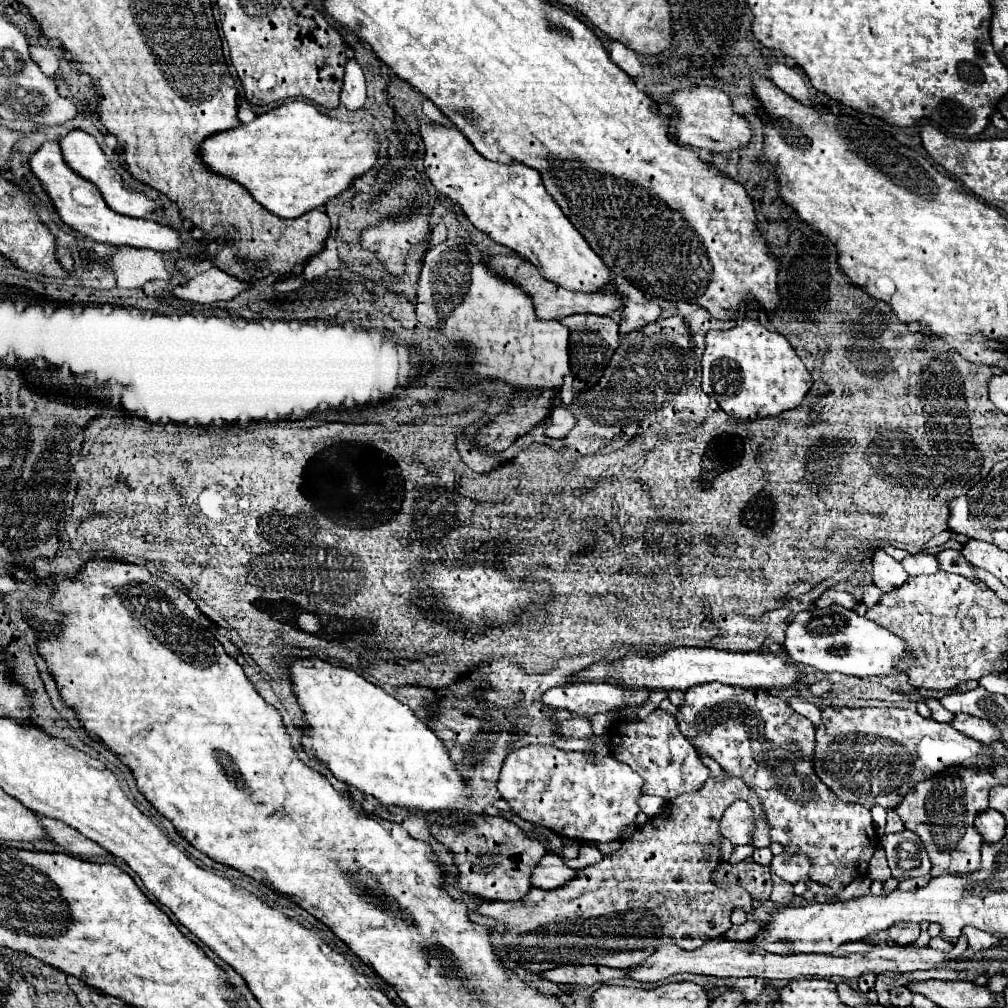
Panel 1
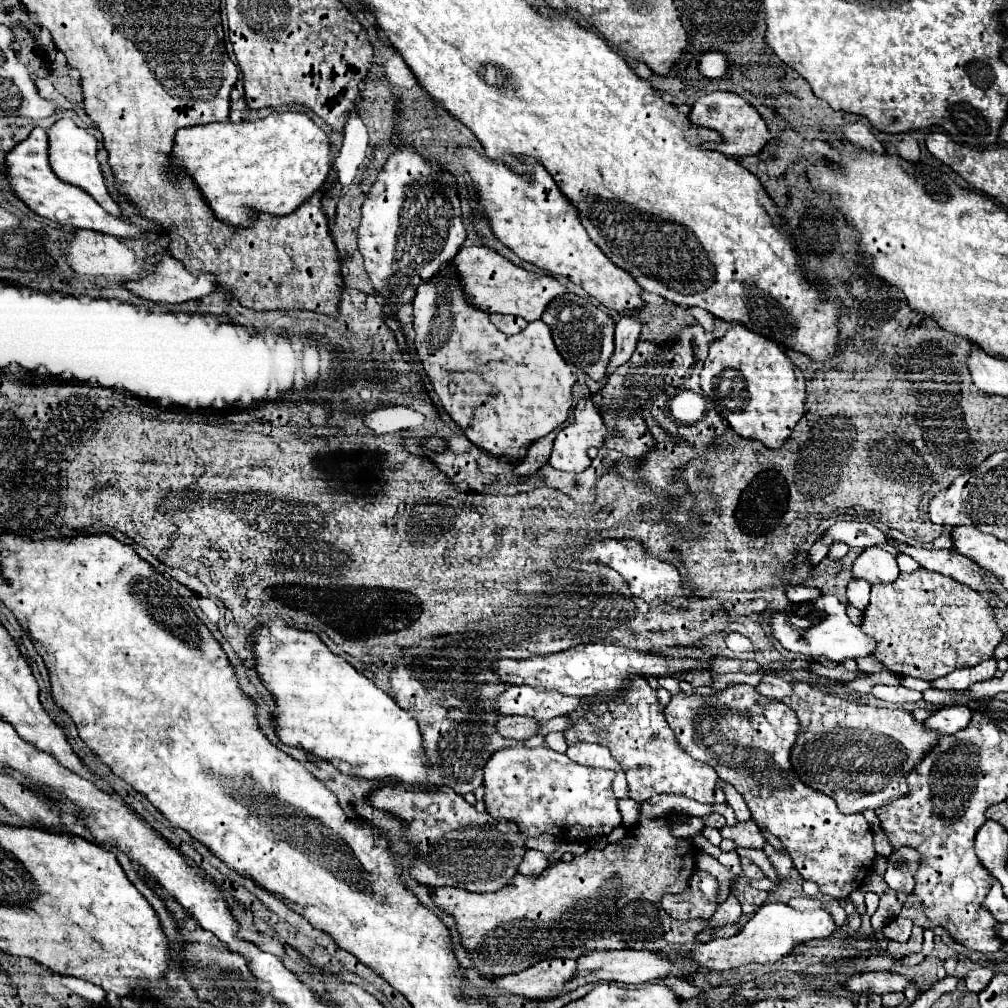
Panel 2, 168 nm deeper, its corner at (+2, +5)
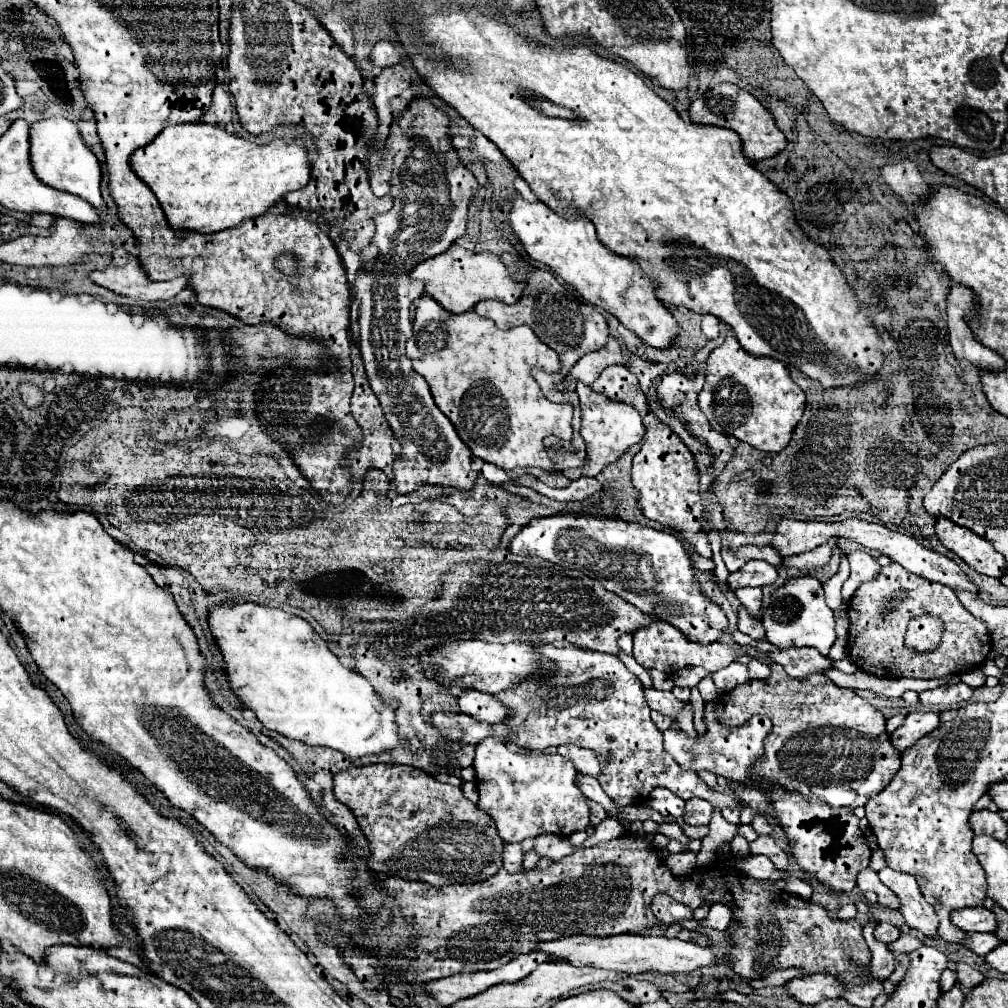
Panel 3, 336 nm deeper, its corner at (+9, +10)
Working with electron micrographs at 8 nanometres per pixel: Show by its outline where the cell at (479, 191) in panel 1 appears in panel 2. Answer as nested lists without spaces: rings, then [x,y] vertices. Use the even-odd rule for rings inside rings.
[[[459,148],[457,158],[463,160],[479,190],[479,202],[489,216],[493,234],[521,260],[531,262],[553,276],[567,278],[619,314],[633,314],[645,306],[641,300],[641,286],[631,278],[631,274],[627,274],[627,270],[617,268],[589,238],[587,230],[579,222],[579,212],[567,202],[567,198],[563,198],[555,180],[547,170],[543,170],[543,166],[529,164],[533,180],[527,182],[505,164],[489,160],[473,148]]]

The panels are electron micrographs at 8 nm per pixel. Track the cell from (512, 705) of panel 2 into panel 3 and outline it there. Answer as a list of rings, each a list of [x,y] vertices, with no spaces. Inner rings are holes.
[[[464,691],[460,697],[458,697],[458,705],[460,705],[460,711],[478,719],[478,721],[484,721],[484,723],[500,723],[508,717],[510,709],[498,701],[494,695],[490,693],[480,693],[480,691]]]

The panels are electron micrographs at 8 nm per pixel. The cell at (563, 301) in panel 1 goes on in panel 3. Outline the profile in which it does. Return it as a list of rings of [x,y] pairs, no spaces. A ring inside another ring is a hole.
[[[456,243],[448,251],[436,255],[436,257],[430,257],[428,261],[422,261],[412,271],[412,277],[422,279],[426,283],[424,291],[430,297],[436,297],[436,301],[440,301],[440,305],[444,305],[444,309],[448,309],[452,313],[472,311],[474,305],[484,299],[498,299],[506,305],[512,305],[522,297],[522,293],[526,289],[526,283],[516,281],[510,275],[510,271],[506,269],[506,265],[498,259],[496,253],[492,253],[492,251],[472,253],[472,251],[458,247]]]

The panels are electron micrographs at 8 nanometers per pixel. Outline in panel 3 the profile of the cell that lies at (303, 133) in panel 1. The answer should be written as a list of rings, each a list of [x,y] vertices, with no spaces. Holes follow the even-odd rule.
[[[188,123],[166,127],[152,143],[140,147],[132,155],[132,169],[158,197],[168,223],[174,229],[192,229],[198,233],[214,233],[238,227],[248,219],[266,215],[286,193],[302,189],[310,181],[310,159],[302,137],[272,137],[266,145],[252,143],[240,135],[228,133],[220,125]]]

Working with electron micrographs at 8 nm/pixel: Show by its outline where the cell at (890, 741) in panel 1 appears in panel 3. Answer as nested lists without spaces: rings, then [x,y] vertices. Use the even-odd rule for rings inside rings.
[[[774,663],[772,677],[768,677],[768,681],[752,679],[748,685],[740,685],[734,691],[724,693],[720,703],[720,721],[726,725],[742,725],[754,713],[762,713],[772,719],[774,729],[764,741],[764,757],[760,759],[760,765],[756,765],[756,773],[760,773],[768,785],[782,785],[784,789],[800,791],[812,799],[826,801],[834,809],[856,809],[876,797],[900,769],[900,753],[892,745],[890,733],[886,731],[886,717],[850,689],[834,685],[826,675],[814,673],[806,679],[794,679],[788,677],[782,665]]]

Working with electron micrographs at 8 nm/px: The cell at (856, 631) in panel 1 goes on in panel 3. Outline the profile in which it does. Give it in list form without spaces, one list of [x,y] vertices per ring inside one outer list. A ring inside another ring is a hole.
[[[814,577],[792,579],[784,587],[776,589],[770,605],[764,609],[762,625],[766,629],[766,639],[780,649],[814,647],[826,655],[838,637],[834,631],[836,627],[834,613],[824,601],[822,583]]]

